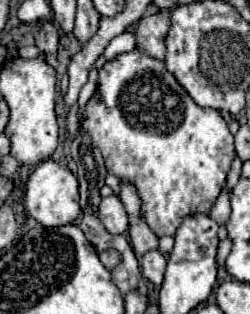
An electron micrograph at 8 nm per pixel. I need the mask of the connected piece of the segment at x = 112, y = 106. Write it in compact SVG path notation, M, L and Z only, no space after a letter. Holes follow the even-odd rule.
M138 50L126 52L112 62L106 62L98 72L98 84L100 92L96 92L86 104L86 120L82 122L82 128L100 148L108 174L114 174L116 178L128 180L136 186L142 198L142 214L156 236L174 236L182 216L190 212L208 214L226 184L226 174L234 160L234 136L230 134L220 112L198 106L174 80L174 76L166 72L164 62L154 60ZM96 96L102 96L102 102L96 102Z

